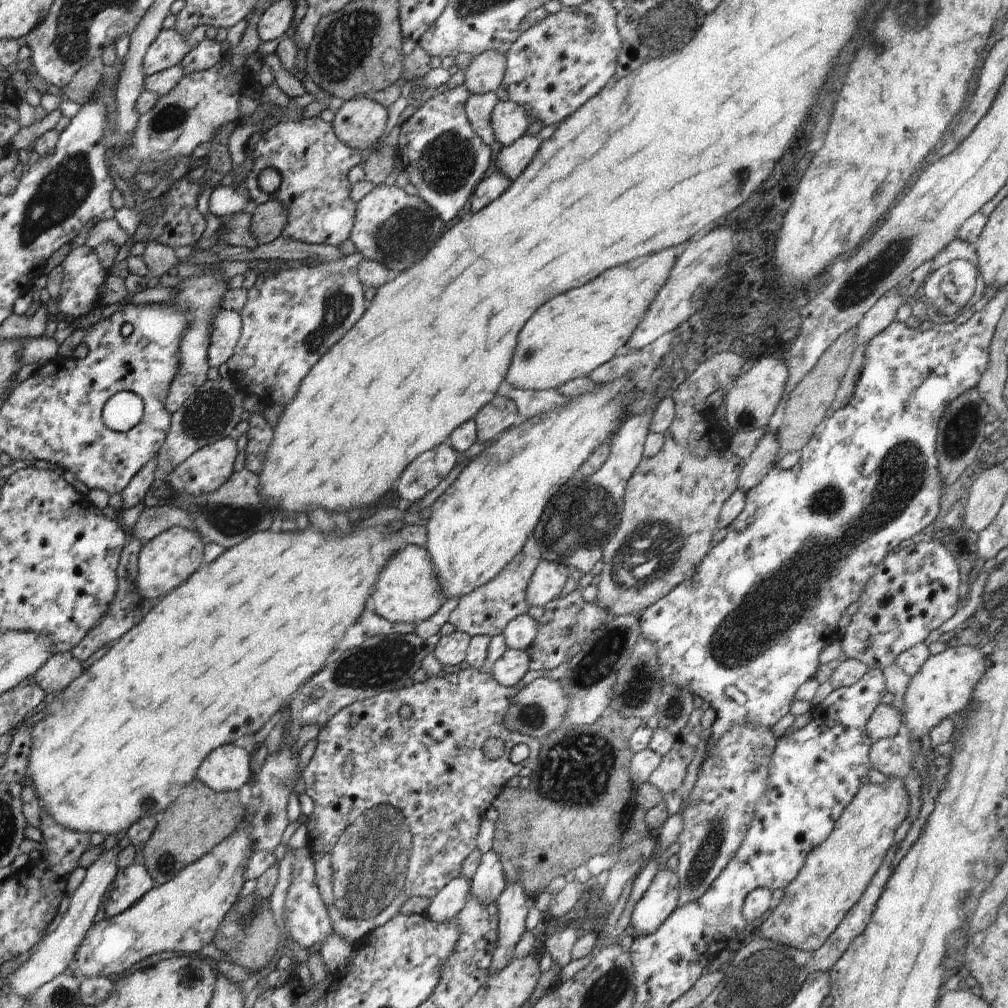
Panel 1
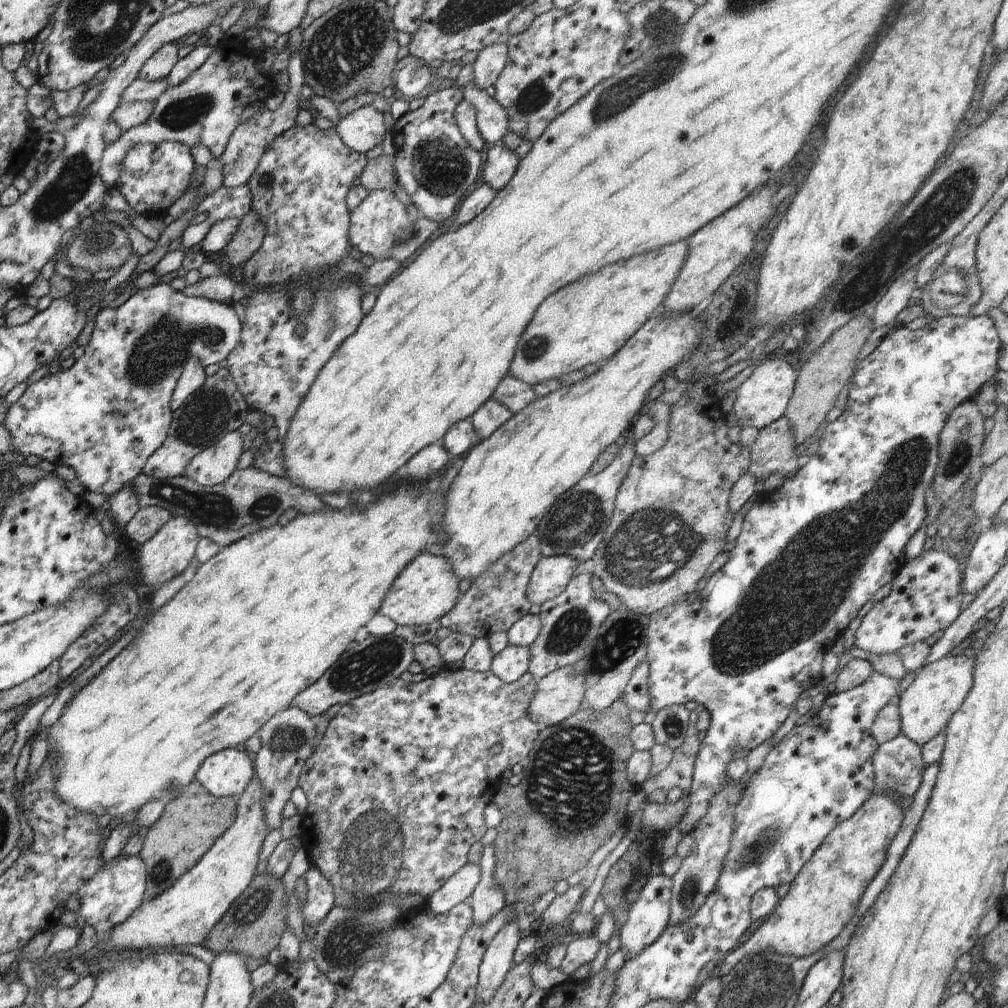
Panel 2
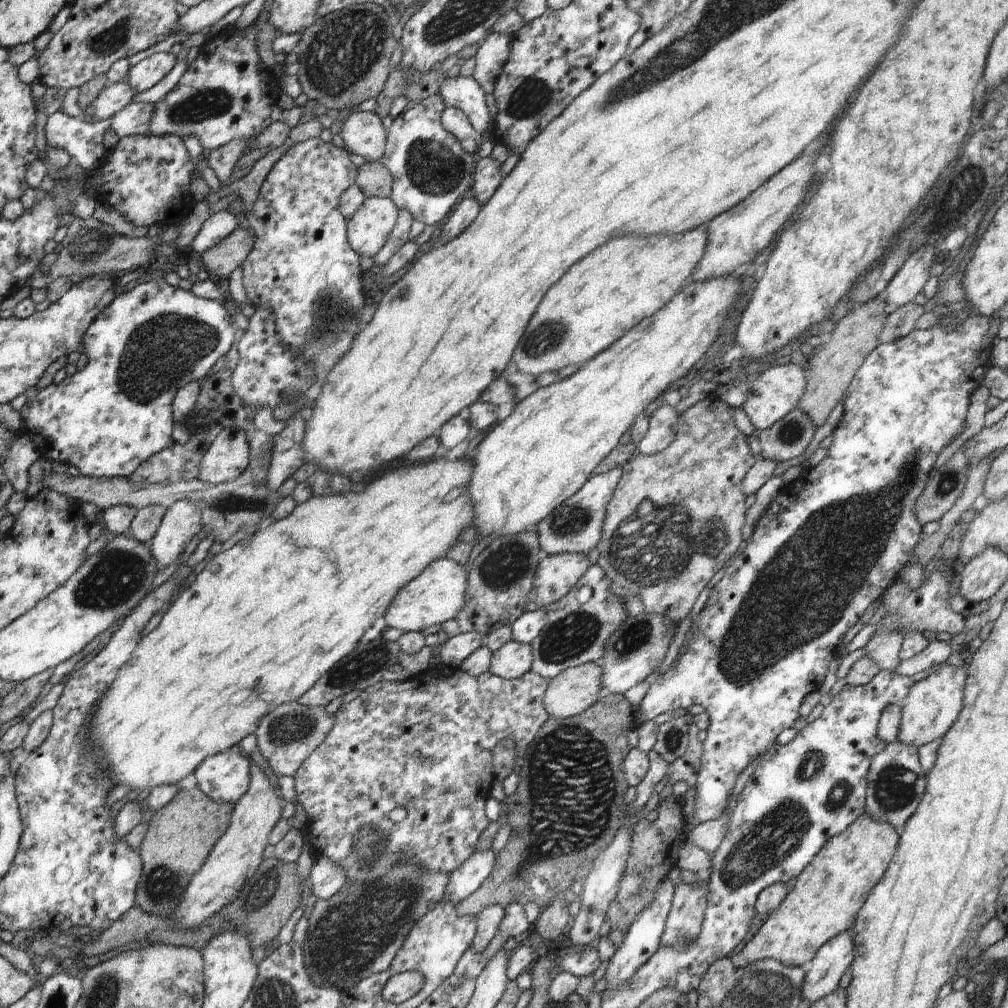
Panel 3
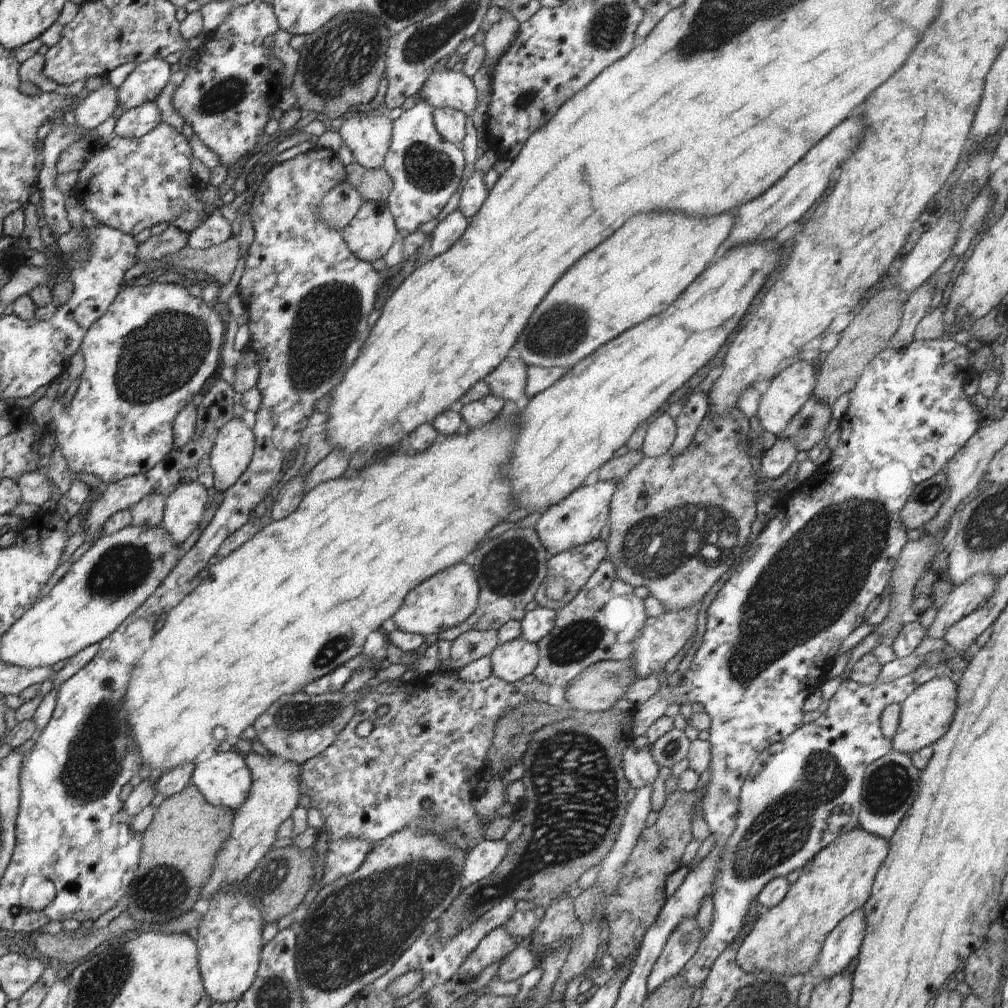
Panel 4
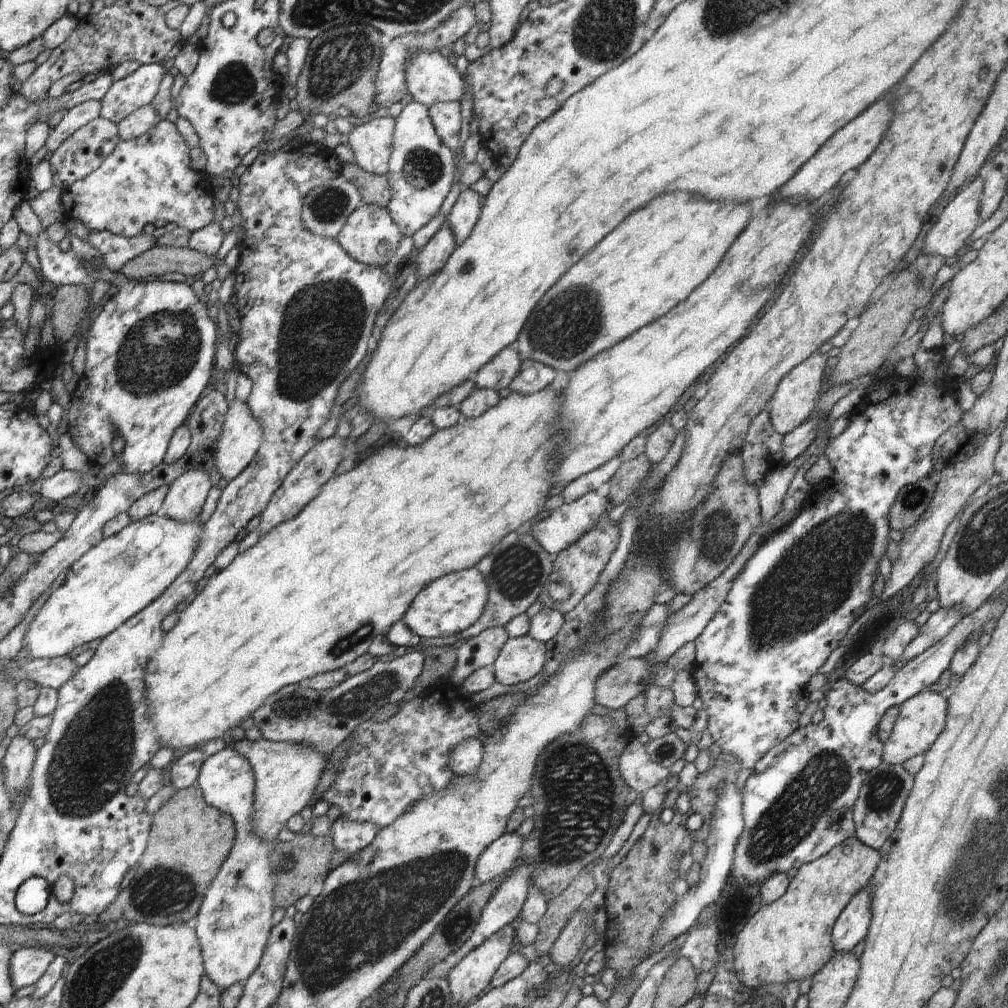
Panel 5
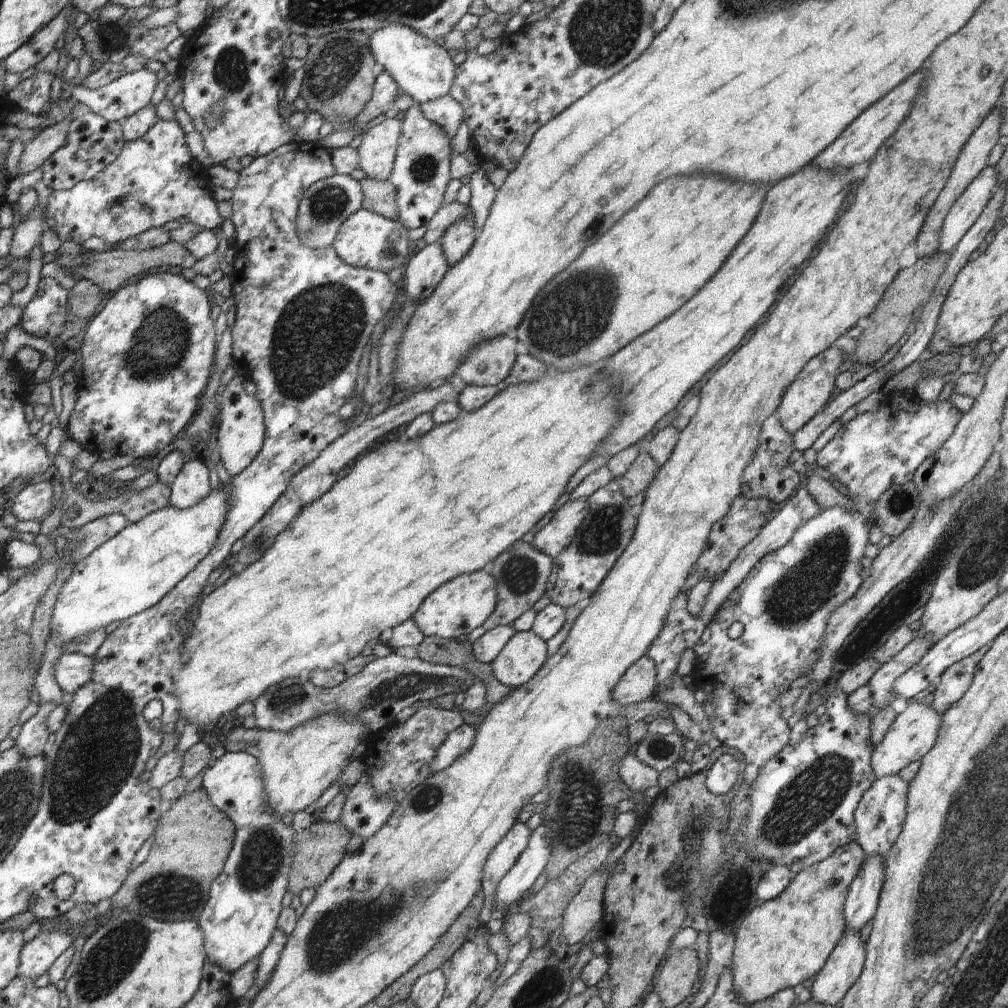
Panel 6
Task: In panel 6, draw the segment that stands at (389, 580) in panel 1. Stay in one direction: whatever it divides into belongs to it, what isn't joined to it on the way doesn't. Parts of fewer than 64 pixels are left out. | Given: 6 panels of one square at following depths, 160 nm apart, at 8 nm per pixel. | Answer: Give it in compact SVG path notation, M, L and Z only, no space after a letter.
M484 571L471 572L454 577L440 588L431 592L413 614L418 628L424 636L437 636L443 639L465 639L474 628L483 626L485 620L497 606L497 582Z

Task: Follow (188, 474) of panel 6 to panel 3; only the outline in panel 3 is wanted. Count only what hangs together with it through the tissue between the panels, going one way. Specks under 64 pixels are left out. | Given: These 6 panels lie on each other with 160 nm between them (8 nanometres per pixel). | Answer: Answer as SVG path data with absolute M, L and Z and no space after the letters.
M179 500L170 505L164 513L156 534L149 540L149 549L156 559L158 569L164 569L184 554L187 544L202 530L199 506L189 500Z

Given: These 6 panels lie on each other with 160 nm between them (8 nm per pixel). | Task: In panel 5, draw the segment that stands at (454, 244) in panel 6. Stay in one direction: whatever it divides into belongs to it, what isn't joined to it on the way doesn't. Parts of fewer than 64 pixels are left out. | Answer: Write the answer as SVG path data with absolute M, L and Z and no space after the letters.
M463 187L447 216L448 228L455 236L454 242L457 247L472 234L474 225L480 218L482 208L479 203L480 197L480 194L470 190L469 187Z

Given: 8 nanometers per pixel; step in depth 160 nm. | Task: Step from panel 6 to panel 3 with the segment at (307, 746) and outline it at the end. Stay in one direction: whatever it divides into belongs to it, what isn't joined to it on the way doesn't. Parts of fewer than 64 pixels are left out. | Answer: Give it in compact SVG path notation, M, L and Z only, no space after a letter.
M252 762L249 766L249 789L238 802L226 832L212 847L202 868L191 878L184 889L178 908L174 911L175 923L182 928L194 928L208 920L221 908L236 900L244 885L256 874L262 864L264 849L274 825L281 819L280 813L285 801L276 795L274 787L263 773L263 769Z

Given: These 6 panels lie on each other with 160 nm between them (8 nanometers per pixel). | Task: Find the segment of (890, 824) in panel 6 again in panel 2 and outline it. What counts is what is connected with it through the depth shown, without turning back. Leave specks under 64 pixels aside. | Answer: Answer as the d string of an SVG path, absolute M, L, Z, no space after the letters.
M900 733L896 738L879 745L873 756L875 770L874 793L896 801L897 796L914 796L927 767L921 755L921 746Z

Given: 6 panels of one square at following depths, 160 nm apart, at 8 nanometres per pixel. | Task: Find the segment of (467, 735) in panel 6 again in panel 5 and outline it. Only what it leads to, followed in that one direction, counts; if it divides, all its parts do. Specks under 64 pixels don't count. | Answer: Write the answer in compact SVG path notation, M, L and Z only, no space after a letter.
M480 738L463 740L449 752L449 767L455 775L471 775L477 771L484 754Z

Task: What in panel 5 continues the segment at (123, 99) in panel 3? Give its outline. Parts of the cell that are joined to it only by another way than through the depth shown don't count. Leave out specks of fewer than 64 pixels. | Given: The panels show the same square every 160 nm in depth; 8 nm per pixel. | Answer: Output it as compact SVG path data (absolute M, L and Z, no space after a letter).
M86 101L68 109L57 125L50 128L46 148L54 152L73 132L100 117L100 101Z

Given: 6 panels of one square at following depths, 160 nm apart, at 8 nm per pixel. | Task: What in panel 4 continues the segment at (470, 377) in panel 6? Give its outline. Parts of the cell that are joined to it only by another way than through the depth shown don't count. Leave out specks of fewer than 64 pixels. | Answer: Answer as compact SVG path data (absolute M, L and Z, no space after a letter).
M511 353L483 381L495 397L516 402L525 394L526 377L526 363L517 354Z

